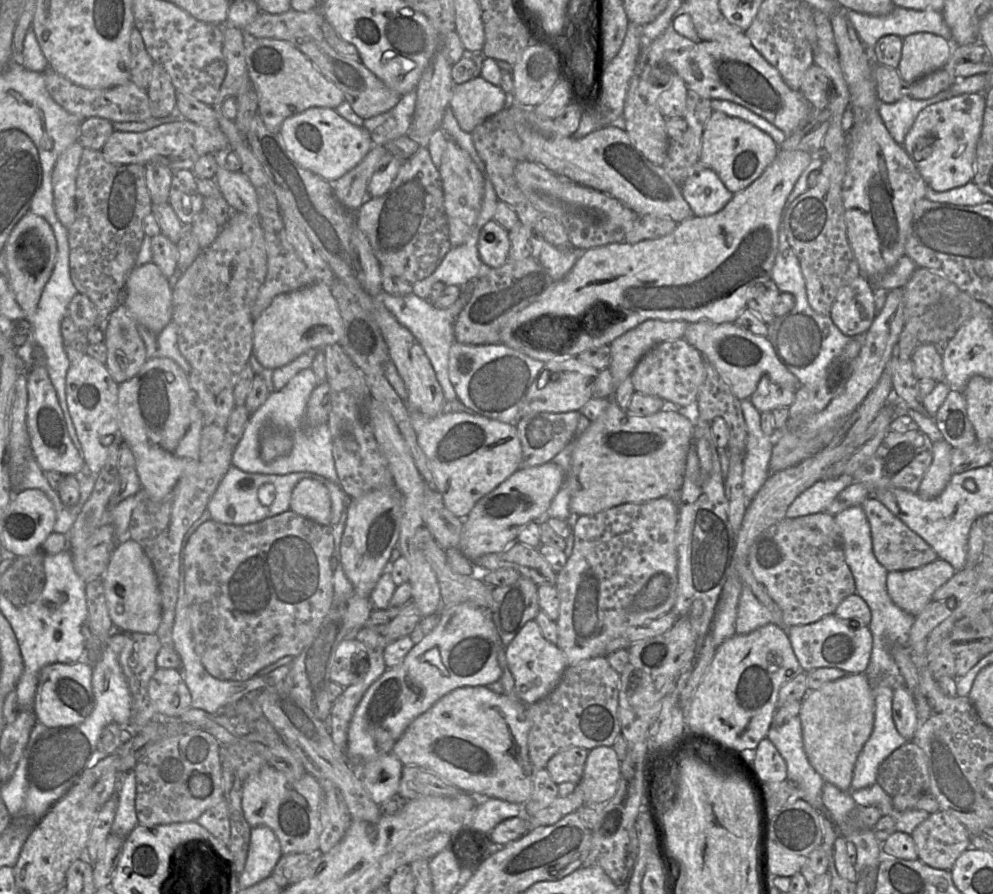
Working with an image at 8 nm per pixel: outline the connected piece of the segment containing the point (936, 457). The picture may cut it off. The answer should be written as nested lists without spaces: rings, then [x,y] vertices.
[[[944,439],[934,442],[932,447],[932,463],[917,492],[922,498],[938,497],[953,475],[951,469],[953,447]]]

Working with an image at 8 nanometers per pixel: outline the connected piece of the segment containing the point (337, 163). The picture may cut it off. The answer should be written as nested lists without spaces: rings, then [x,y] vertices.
[[[312,107],[284,120],[280,136],[292,159],[328,182],[335,182],[355,168],[374,146],[364,126],[345,120],[332,108]]]

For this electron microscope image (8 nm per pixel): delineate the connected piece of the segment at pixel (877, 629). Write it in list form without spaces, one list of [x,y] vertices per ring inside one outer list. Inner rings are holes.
[[[861,505],[849,507],[834,517],[841,530],[845,561],[854,577],[856,593],[864,599],[871,611],[871,621],[868,628],[873,637],[873,646],[864,674],[870,681],[872,688],[877,681],[887,680],[890,681],[890,687],[893,689],[896,684],[900,684],[901,675],[891,656],[891,648],[894,645],[908,646],[915,616],[899,608],[887,592],[888,571],[877,561],[873,553],[870,524]]]

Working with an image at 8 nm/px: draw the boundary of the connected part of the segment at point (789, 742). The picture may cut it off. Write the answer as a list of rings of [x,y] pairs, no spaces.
[[[792,717],[782,726],[770,727],[767,738],[784,759],[787,779],[797,785],[799,798],[808,802],[818,811],[826,811],[822,806],[821,796],[825,781],[808,761],[804,751],[799,717]]]

